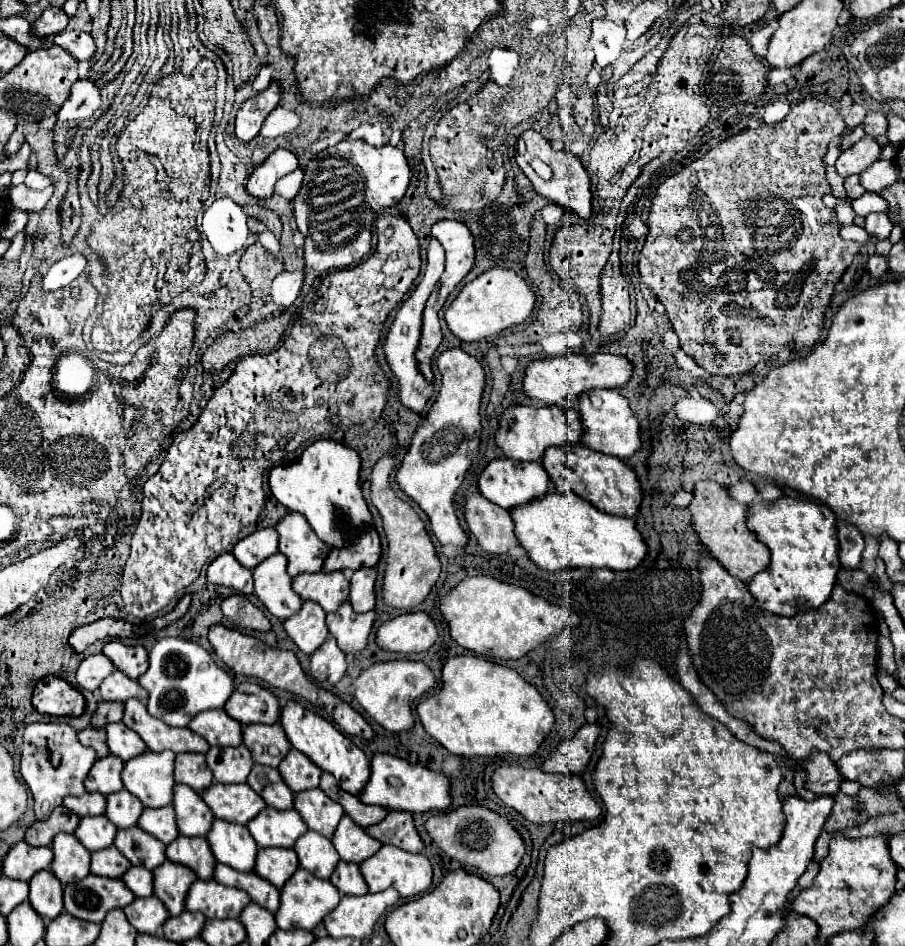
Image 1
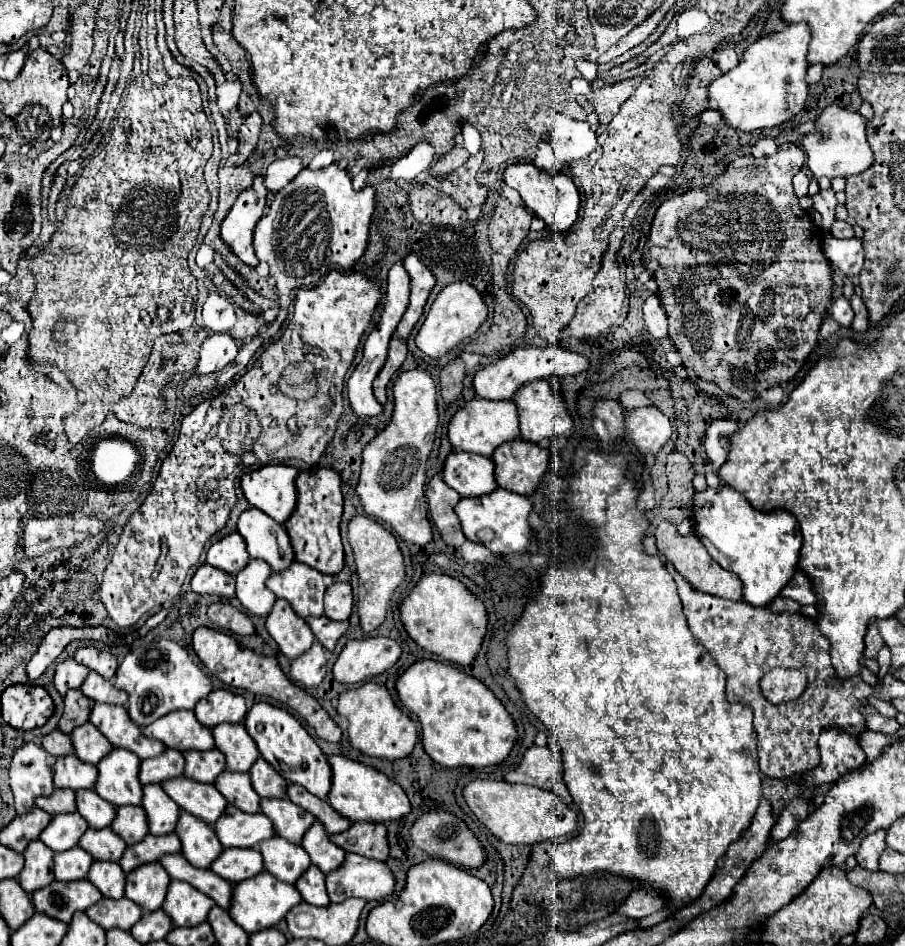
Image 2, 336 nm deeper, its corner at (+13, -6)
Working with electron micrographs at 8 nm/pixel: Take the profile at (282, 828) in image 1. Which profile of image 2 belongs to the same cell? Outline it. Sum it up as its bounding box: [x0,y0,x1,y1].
[214,804,274,848]

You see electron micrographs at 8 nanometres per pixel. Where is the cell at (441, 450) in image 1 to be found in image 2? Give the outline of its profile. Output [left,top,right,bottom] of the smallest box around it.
[356,370,438,544]

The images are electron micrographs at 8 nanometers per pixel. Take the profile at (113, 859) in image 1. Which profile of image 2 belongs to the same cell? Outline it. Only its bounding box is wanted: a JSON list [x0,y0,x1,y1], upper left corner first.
[54,846,94,882]

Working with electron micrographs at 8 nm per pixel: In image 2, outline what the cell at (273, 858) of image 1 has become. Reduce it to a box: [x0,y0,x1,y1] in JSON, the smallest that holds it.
[210,848,264,884]

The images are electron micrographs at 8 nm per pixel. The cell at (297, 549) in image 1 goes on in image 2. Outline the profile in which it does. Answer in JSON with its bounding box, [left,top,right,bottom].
[238,508,294,572]

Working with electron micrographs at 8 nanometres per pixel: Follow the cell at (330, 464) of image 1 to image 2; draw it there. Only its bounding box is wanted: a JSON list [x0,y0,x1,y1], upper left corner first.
[242,466,296,524]

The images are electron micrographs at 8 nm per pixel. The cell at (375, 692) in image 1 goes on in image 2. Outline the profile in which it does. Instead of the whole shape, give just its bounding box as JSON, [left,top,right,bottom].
[338,682,416,760]

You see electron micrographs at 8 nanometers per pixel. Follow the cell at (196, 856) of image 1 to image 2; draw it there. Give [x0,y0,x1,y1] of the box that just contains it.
[120,834,182,874]

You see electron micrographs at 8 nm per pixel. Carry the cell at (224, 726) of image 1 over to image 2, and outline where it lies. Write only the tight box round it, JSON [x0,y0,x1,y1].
[142,712,214,752]

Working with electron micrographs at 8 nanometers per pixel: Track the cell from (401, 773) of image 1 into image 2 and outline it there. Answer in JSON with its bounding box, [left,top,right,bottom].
[328,756,410,822]

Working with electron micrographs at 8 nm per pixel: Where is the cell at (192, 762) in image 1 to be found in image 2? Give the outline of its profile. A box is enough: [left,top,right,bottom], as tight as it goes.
[140,748,184,784]

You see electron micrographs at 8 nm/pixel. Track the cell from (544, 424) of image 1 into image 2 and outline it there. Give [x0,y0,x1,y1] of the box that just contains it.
[448,398,520,458]

